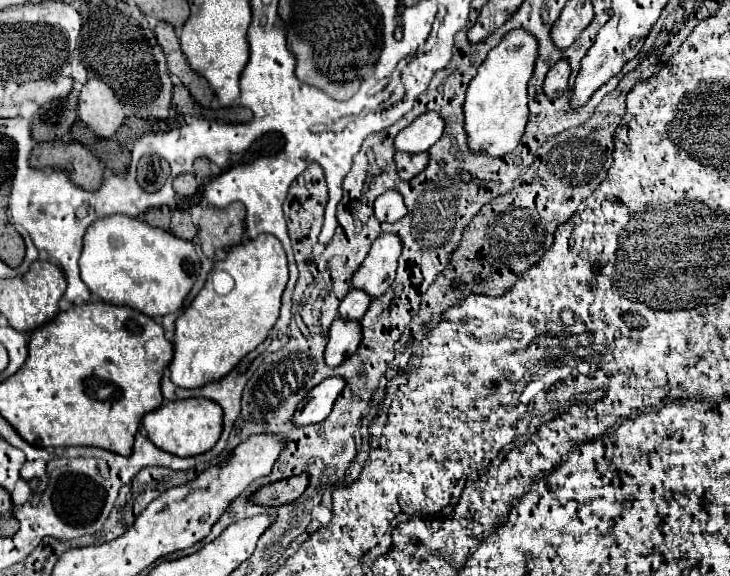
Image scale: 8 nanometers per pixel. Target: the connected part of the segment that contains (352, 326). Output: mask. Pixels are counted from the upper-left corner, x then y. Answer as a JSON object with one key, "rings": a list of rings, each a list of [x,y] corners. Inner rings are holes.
{"rings":[[[334,319],[328,333],[328,345],[324,351],[324,361],[328,367],[338,367],[342,361],[346,361],[360,343],[360,323]]]}

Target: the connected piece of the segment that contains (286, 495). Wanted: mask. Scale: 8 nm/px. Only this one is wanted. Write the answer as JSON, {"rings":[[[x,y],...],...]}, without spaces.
{"rings":[[[306,475],[282,479],[282,481],[276,481],[276,483],[260,487],[256,493],[250,495],[250,503],[280,507],[280,505],[296,501],[302,495],[302,491],[306,489],[306,485],[308,485],[308,477]]]}

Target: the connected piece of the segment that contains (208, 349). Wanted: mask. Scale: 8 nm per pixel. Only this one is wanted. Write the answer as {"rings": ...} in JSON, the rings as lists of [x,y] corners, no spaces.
{"rings":[[[260,233],[256,239],[232,247],[228,257],[215,264],[211,275],[190,307],[176,319],[170,379],[178,387],[194,389],[228,375],[268,337],[288,283],[288,261],[282,243],[270,233]]]}

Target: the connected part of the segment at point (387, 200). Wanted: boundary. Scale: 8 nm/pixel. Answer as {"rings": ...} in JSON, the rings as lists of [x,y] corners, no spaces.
{"rings":[[[386,191],[374,201],[374,215],[380,223],[396,223],[406,215],[406,205],[398,191]]]}

